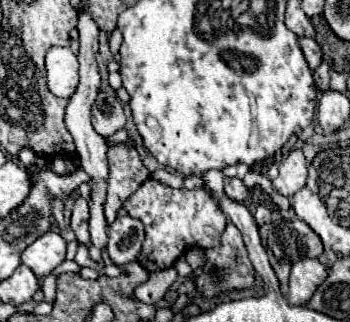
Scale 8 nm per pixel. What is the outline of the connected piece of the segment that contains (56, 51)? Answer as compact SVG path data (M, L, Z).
M52 47L46 53L46 81L56 97L70 99L78 87L78 57L70 47Z

